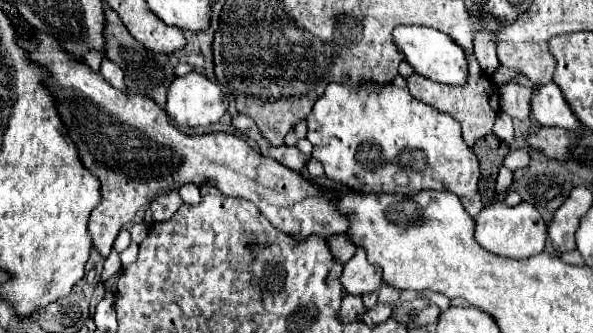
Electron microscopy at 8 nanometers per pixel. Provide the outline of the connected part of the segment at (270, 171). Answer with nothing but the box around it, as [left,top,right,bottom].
[17,31,347,259]

